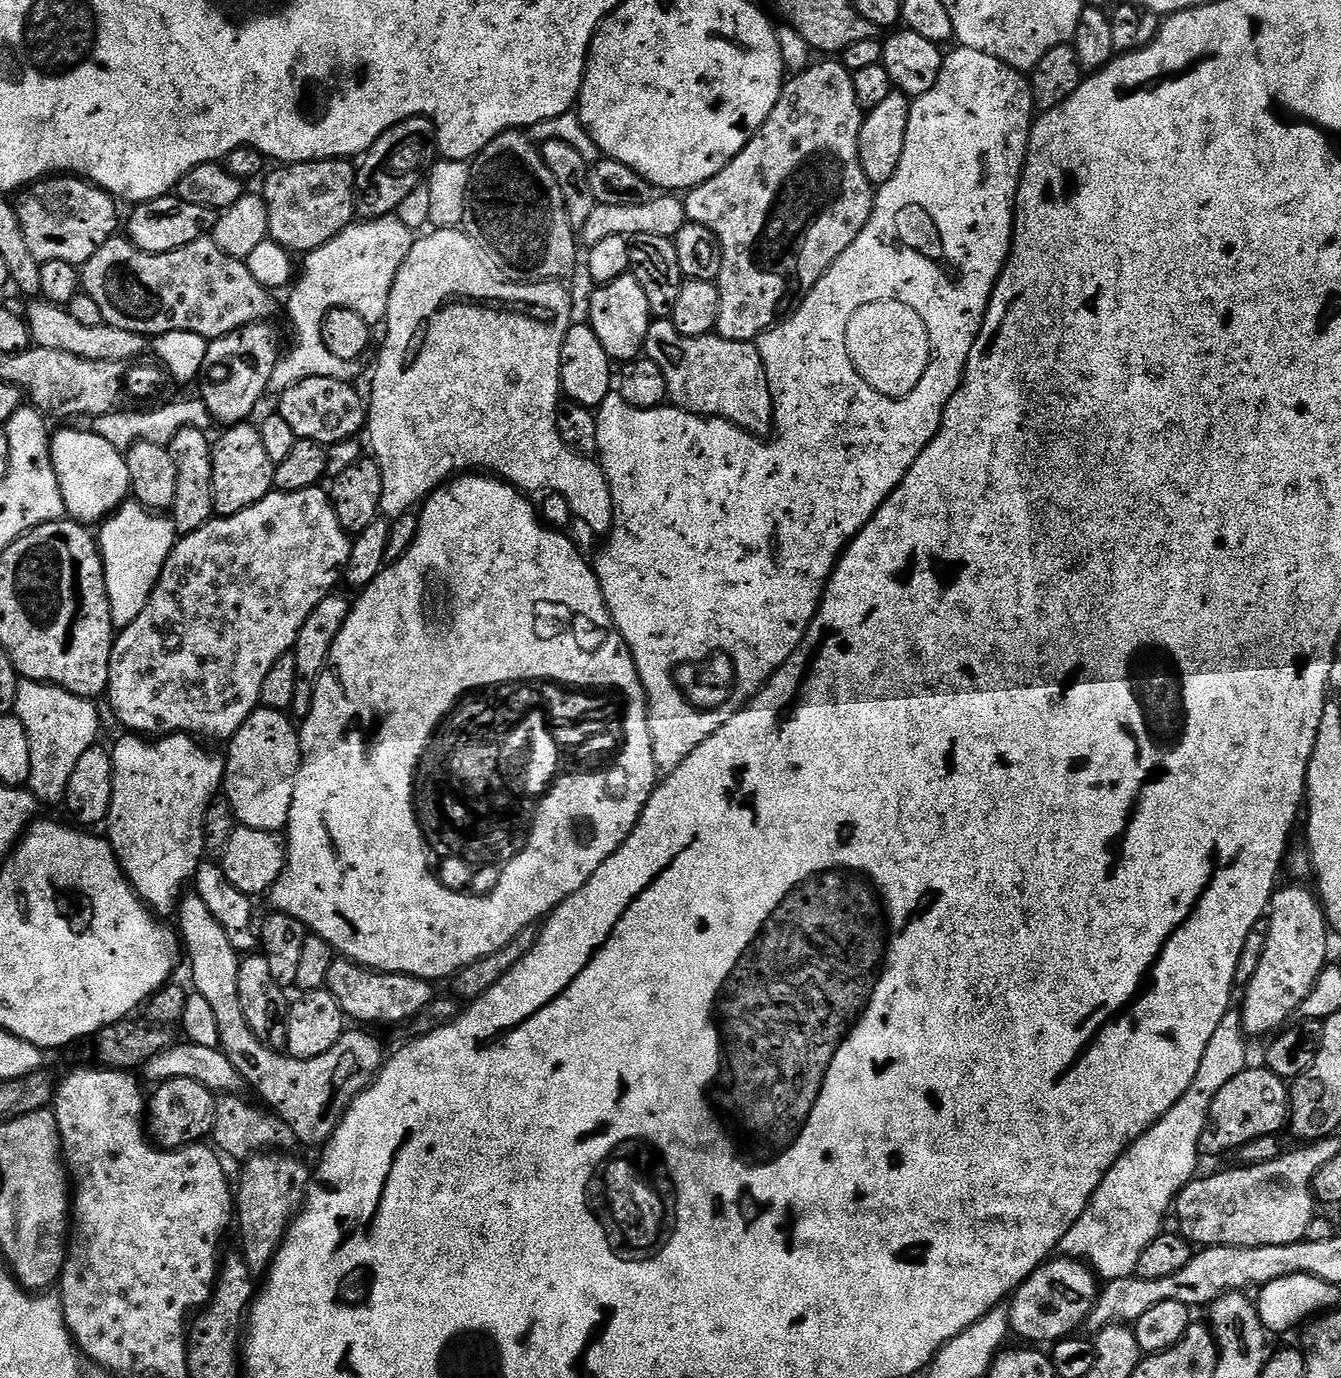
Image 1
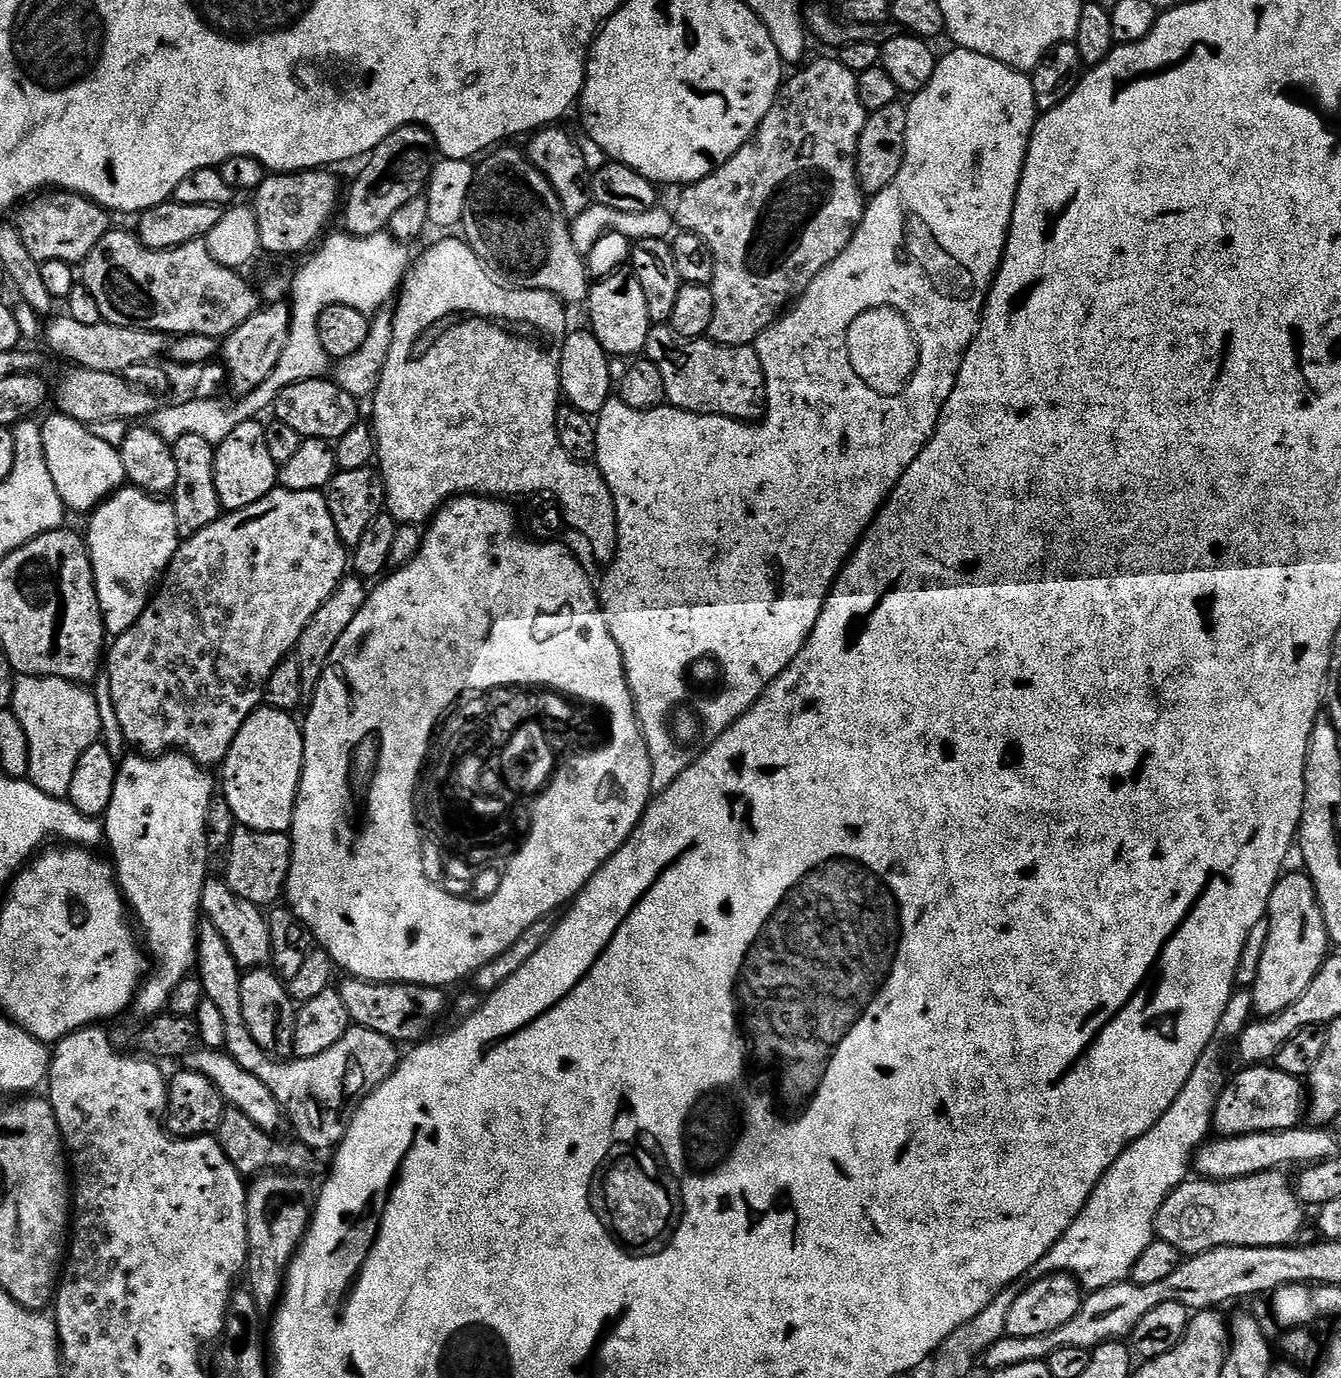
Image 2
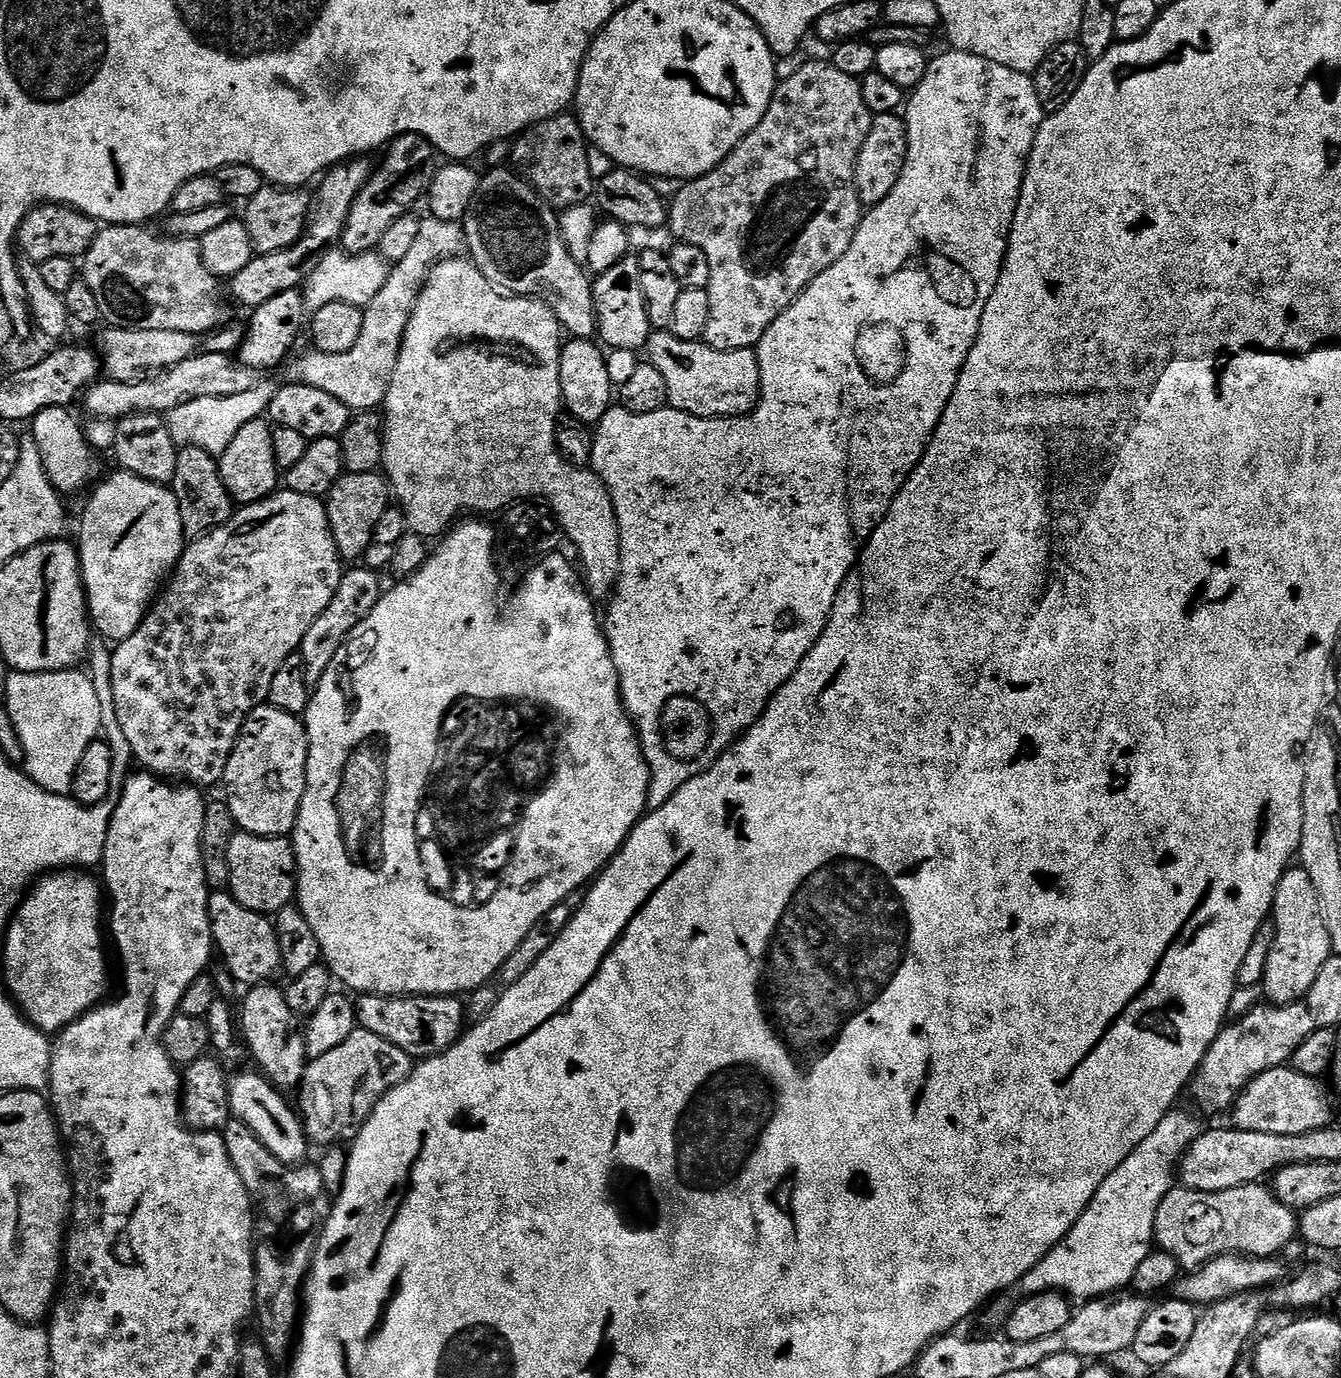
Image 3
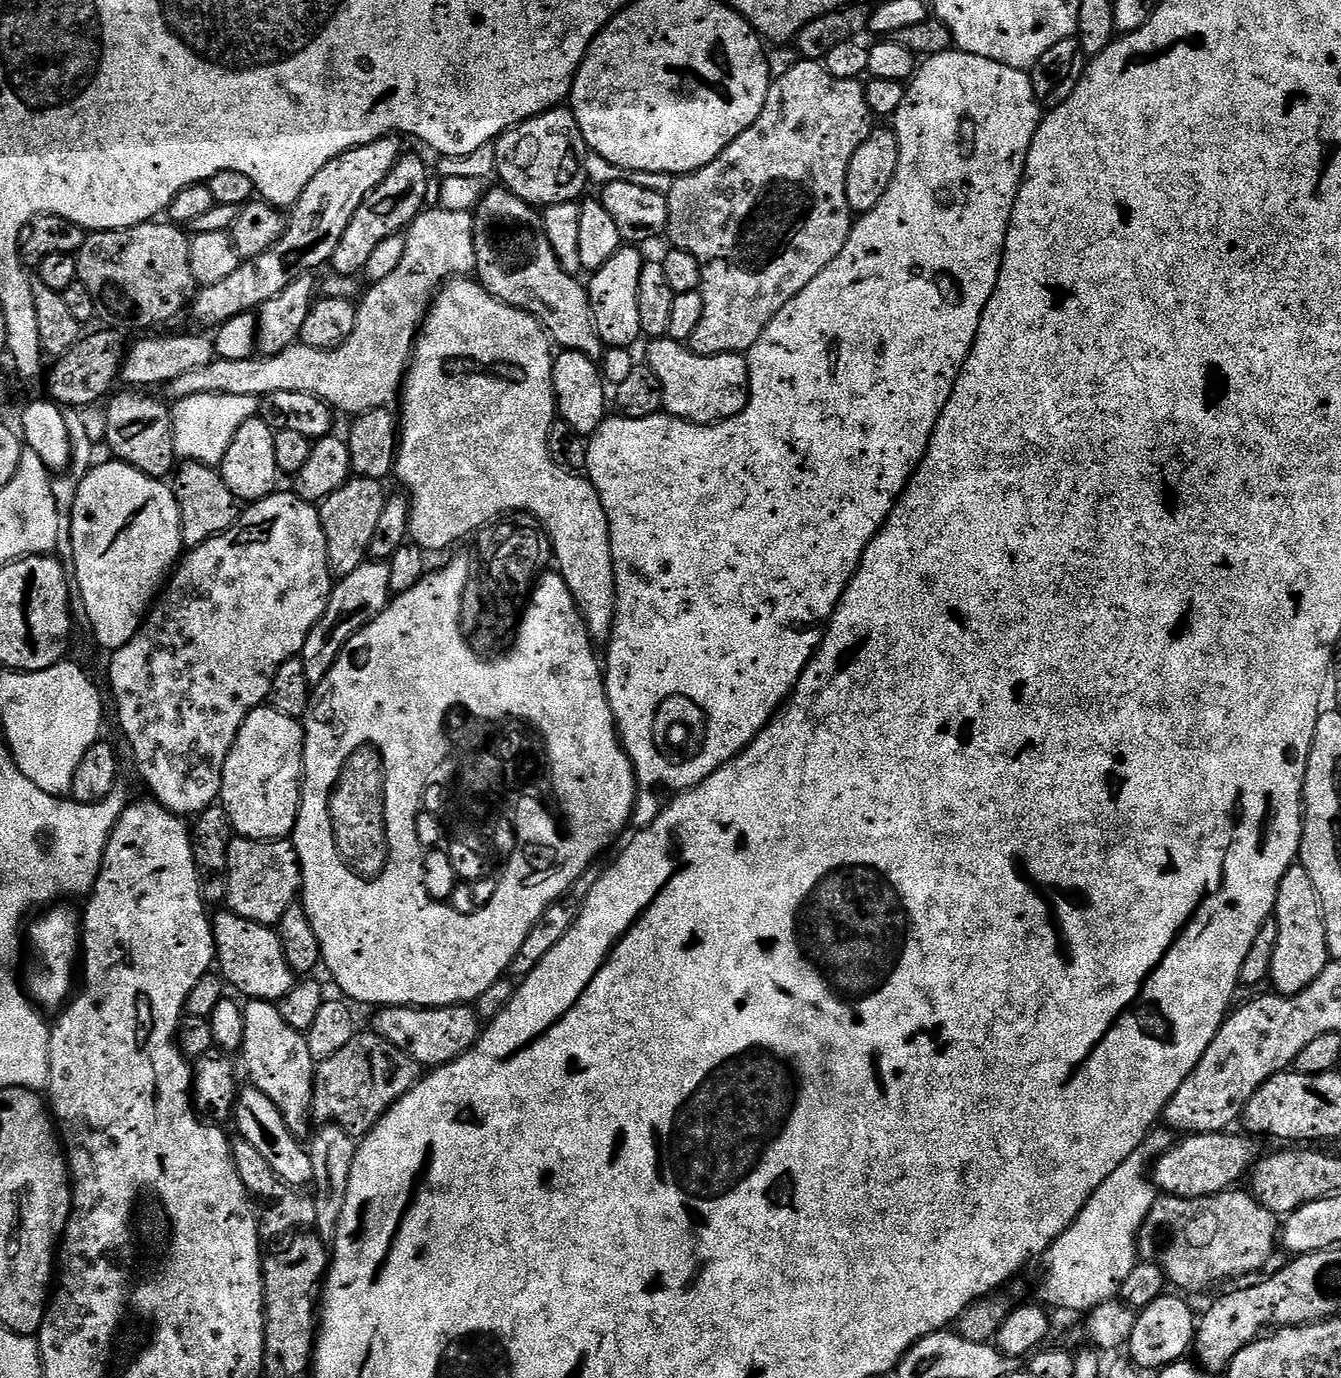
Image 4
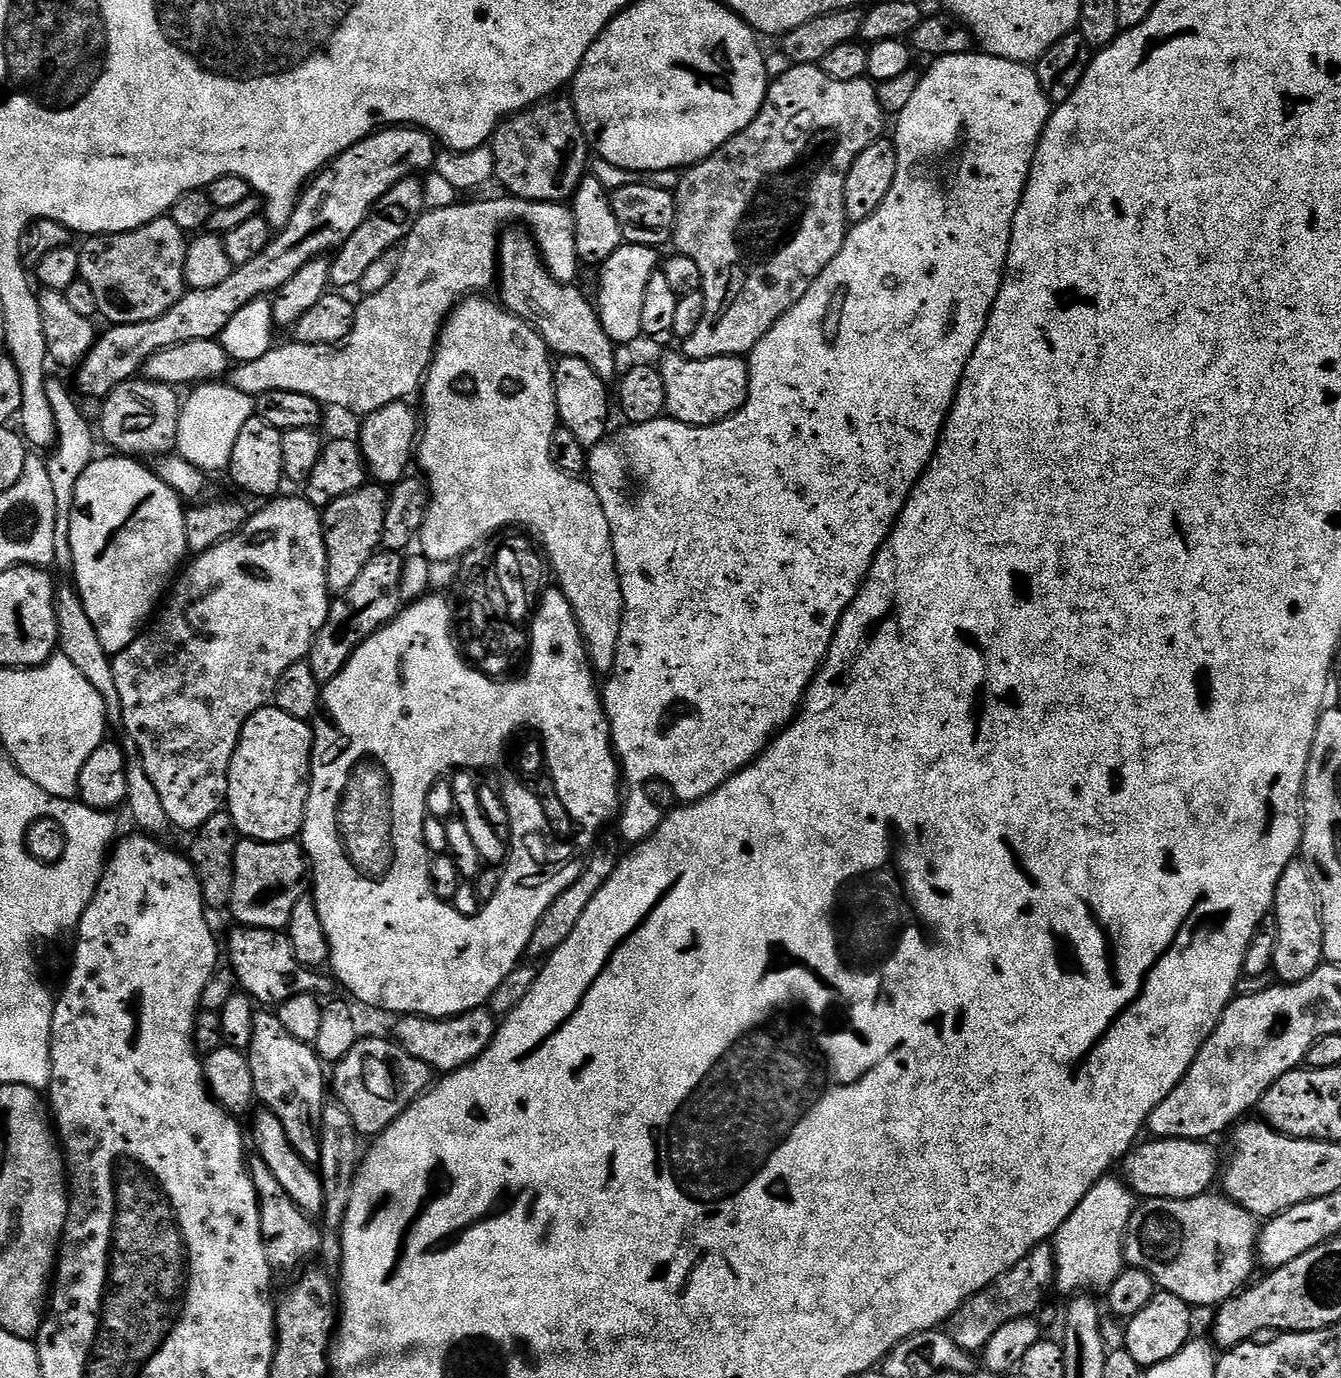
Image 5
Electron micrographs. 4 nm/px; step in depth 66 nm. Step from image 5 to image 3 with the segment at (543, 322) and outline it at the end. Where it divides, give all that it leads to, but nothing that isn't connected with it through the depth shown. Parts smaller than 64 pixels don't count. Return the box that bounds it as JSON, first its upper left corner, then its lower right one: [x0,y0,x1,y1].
[462,166,597,340]

